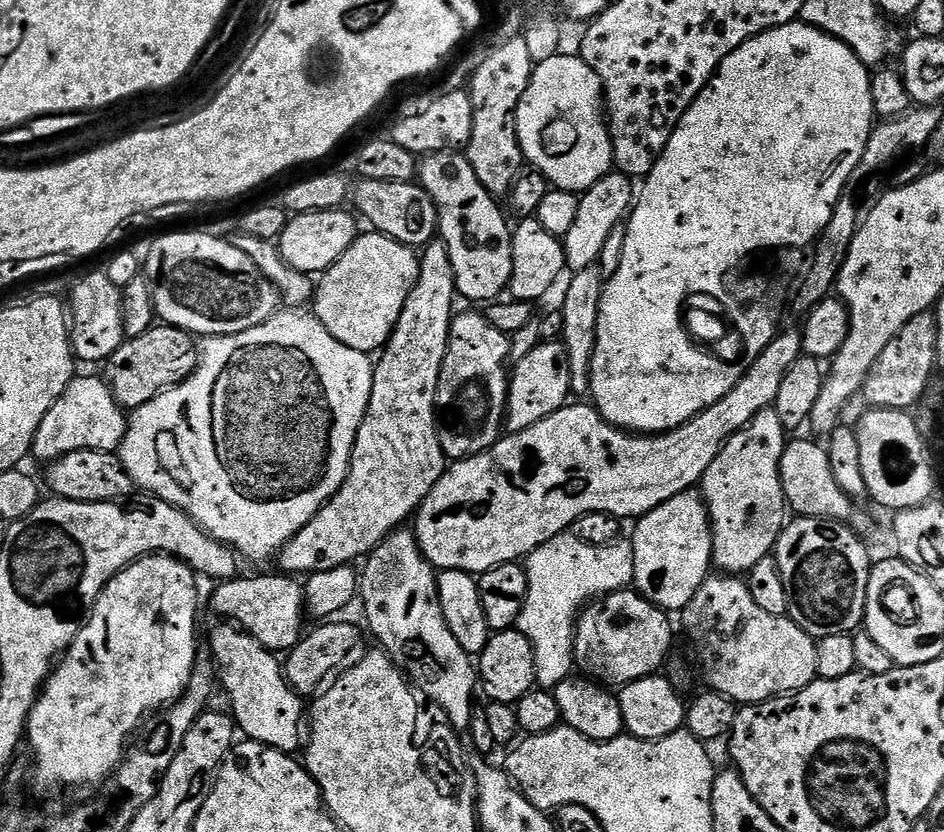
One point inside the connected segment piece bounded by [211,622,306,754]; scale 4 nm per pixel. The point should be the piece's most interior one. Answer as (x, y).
(265, 708)

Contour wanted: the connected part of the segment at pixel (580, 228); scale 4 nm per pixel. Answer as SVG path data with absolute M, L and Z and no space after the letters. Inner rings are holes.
M613 170L603 176L594 186L590 186L580 196L578 215L574 218L570 230L562 237L564 242L564 262L572 272L586 270L586 266L597 263L602 254L602 246L606 246L606 238L610 238L610 230L614 226L625 223L626 217L634 207L633 177Z

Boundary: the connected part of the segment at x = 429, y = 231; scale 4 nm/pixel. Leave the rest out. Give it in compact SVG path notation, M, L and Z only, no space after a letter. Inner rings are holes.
M360 180L351 193L351 203L356 203L355 211L369 220L371 227L391 240L406 244L416 250L437 239L440 216L434 202L419 183L413 182L378 182L377 180Z

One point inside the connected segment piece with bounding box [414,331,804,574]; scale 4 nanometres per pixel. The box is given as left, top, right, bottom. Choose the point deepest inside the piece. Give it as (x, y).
(495, 508)

